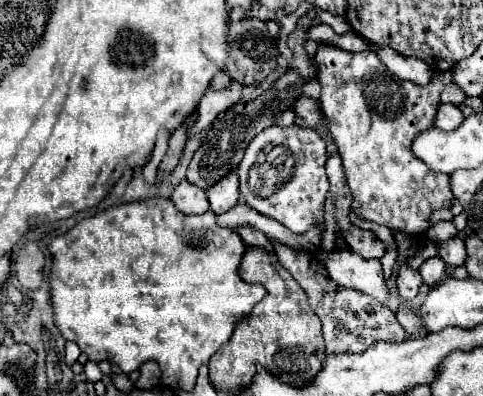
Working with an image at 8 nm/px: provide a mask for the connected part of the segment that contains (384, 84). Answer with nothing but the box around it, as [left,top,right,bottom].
[314,43,454,235]

